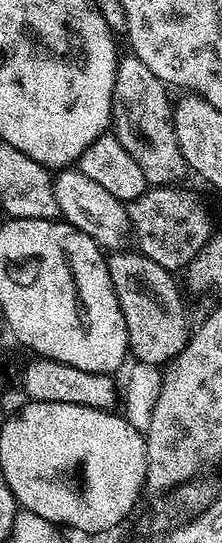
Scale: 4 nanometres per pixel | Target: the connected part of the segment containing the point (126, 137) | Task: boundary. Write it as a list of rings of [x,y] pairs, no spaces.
[[[127,54],[124,60],[122,57],[116,63],[113,98],[111,99],[113,134],[121,142],[121,146],[125,146],[125,150],[134,154],[135,161],[141,166],[148,185],[151,186],[178,185],[179,179],[185,174],[188,175],[189,172],[185,158],[181,154],[181,146],[177,146],[177,134],[171,121],[173,100],[172,97],[167,97],[167,92],[169,92],[168,85],[164,84],[161,78],[157,78],[157,74],[153,74],[153,70],[149,70],[149,66],[145,66],[145,62],[141,62],[141,58]]]

